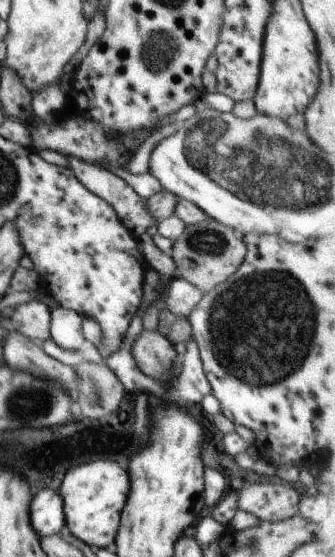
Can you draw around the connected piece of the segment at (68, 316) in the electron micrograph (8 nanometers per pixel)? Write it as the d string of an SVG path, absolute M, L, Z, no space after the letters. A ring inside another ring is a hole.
M58 307L51 312L51 339L66 350L80 350L87 341L82 330L83 317L74 310Z

